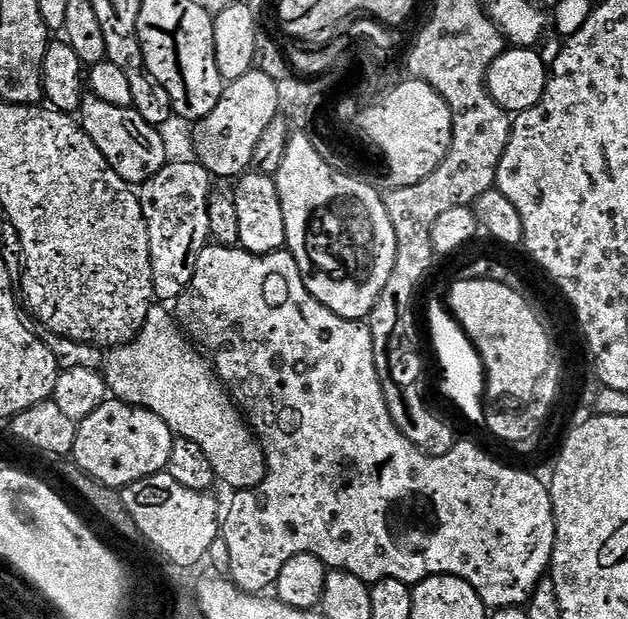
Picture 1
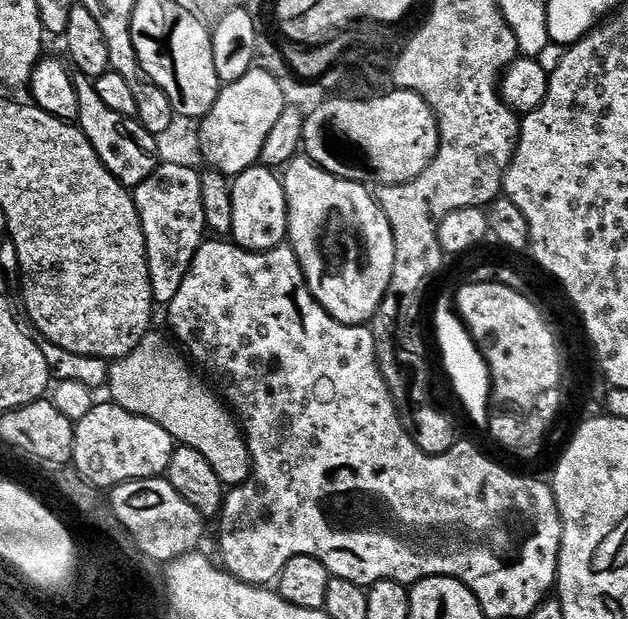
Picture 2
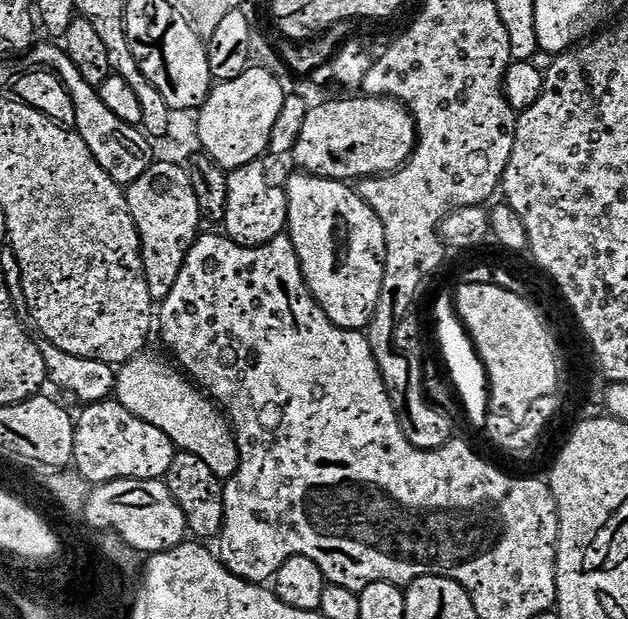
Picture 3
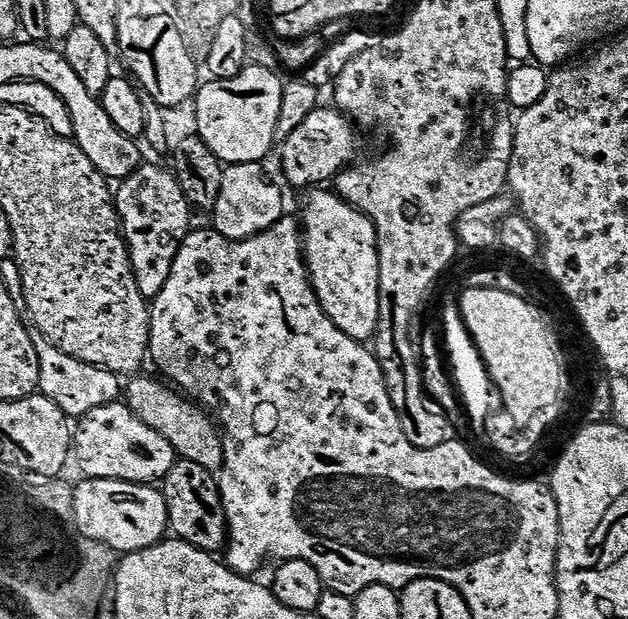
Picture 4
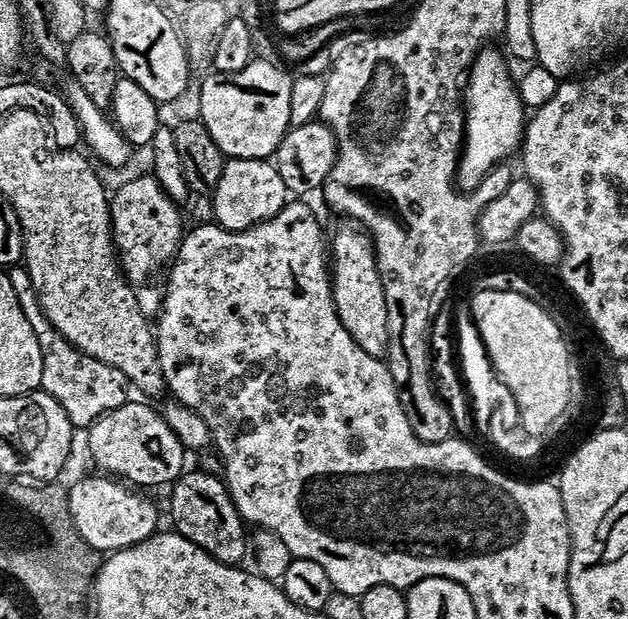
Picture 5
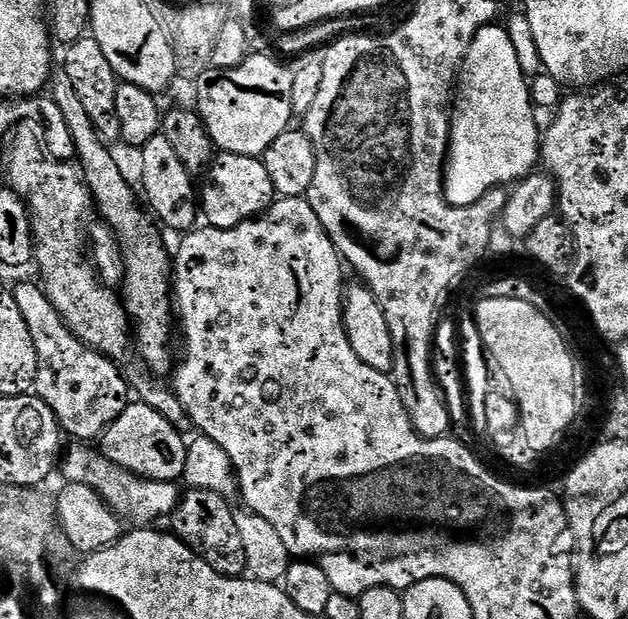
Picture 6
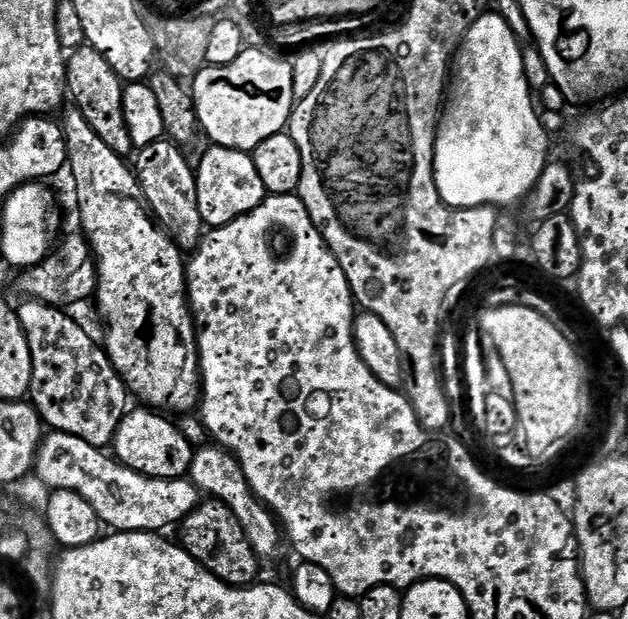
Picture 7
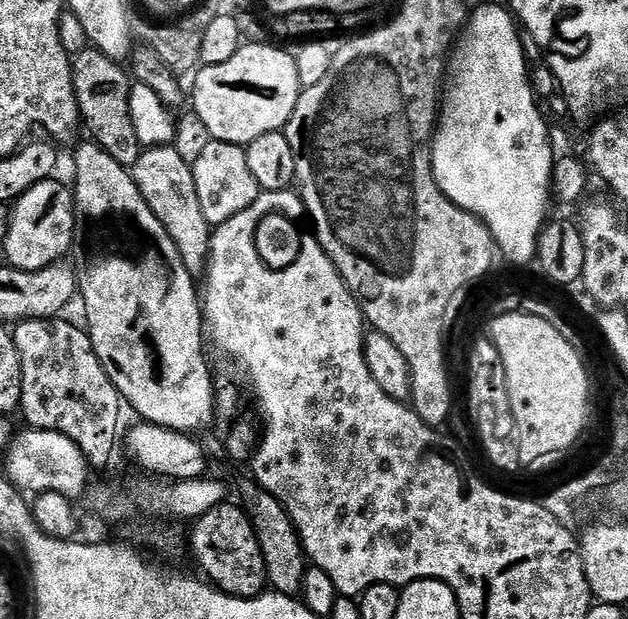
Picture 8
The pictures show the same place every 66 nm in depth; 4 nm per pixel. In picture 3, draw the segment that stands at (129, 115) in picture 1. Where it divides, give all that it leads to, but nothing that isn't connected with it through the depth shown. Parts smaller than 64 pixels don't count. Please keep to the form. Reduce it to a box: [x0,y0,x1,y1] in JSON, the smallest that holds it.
[30,41,154,186]

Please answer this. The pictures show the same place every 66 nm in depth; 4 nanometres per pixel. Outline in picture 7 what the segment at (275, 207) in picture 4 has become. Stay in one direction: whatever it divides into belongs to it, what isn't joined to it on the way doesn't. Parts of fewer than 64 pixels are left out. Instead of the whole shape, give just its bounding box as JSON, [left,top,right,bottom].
[195,146,266,229]

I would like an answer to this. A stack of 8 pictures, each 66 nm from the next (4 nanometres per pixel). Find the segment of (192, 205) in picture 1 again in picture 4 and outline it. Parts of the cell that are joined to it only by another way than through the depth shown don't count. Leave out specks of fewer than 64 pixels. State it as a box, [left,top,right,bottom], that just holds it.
[114,164,193,299]

